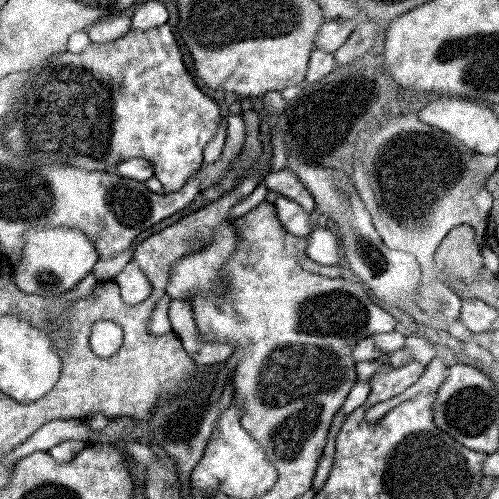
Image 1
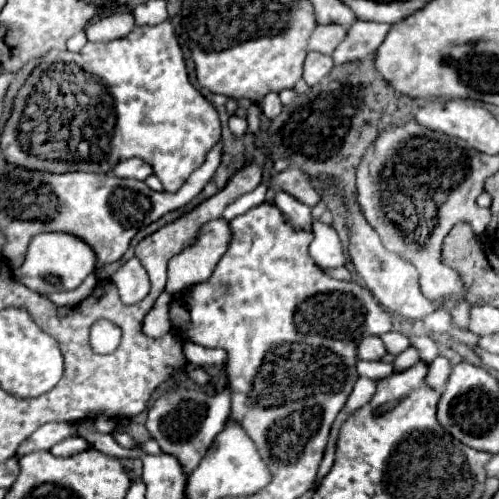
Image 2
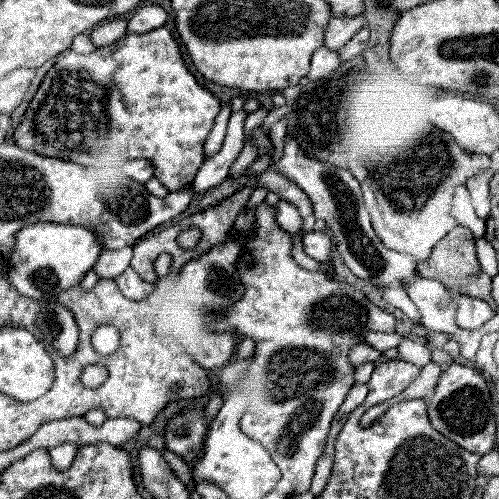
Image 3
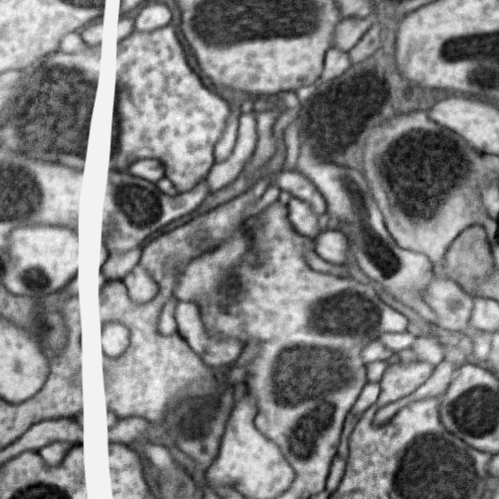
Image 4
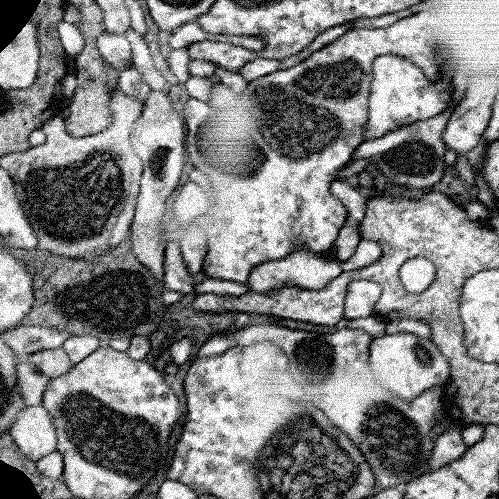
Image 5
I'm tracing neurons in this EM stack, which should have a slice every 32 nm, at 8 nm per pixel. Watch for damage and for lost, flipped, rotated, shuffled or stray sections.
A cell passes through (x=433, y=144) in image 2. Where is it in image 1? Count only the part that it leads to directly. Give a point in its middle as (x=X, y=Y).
(x=418, y=182)

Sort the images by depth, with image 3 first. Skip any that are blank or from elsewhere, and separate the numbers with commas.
3, 4, 1, 5, 2

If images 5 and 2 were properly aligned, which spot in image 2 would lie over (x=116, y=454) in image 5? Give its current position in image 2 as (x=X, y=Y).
(x=222, y=7)

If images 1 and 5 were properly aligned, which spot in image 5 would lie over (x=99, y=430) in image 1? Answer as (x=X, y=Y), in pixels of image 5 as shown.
(x=481, y=207)

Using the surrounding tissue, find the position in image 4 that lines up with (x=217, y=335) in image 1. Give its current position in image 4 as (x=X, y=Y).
(x=223, y=335)

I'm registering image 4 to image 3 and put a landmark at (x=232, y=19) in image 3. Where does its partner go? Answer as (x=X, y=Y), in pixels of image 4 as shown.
(x=240, y=19)

